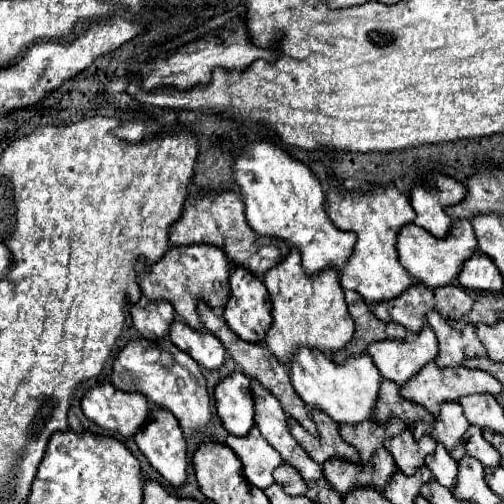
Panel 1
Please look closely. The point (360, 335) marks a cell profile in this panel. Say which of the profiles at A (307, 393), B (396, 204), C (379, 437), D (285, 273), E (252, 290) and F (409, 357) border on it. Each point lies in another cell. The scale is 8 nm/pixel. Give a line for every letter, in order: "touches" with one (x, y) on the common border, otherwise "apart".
A: touches (345, 359)
B: touches (361, 296)
C: apart
D: touches (353, 325)
E: apart
F: touches (386, 339)

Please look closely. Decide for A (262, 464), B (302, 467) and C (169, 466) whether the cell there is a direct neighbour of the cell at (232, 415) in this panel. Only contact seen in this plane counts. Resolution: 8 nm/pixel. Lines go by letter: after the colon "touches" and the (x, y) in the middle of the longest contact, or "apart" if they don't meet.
A: touches (242, 436)
B: touches (253, 402)
C: apart

